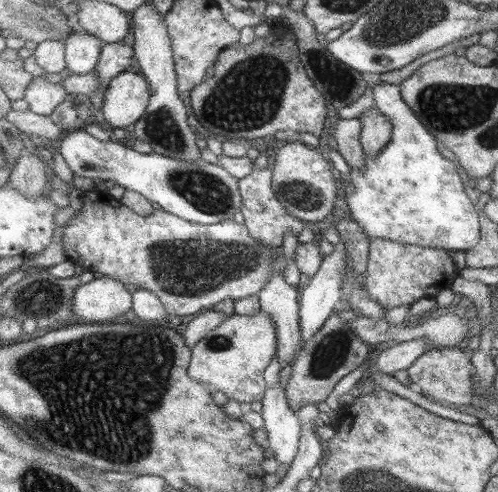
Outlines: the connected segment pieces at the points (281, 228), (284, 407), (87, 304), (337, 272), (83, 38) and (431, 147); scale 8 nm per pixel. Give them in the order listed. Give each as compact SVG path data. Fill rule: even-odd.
M253 164L252 171L247 176L238 179L238 191L240 194L239 212L243 216L243 225L246 226L249 234L258 239L262 246L264 244L264 246L280 248L283 237L286 235L286 230L290 230L291 234L298 235L303 230L303 227L306 226L306 223L291 216L283 208L283 205L273 194L271 179L272 170L269 170L267 166L257 167L255 164Z
M292 362L280 367L276 385L266 387L265 396L261 397L260 415L264 420L263 428L267 433L268 450L279 462L280 473L283 466L289 465L298 449L300 422L287 404L286 384L290 377Z
M103 275L79 286L74 296L74 316L69 320L70 326L83 322L107 322L128 311L132 306L132 297L124 285L117 278Z
M339 242L335 244L329 255L323 256L321 264L317 272L310 278L309 284L299 288L298 293L298 324L300 325L300 341L301 344L311 338L321 325L328 319L328 316L333 312L333 304L339 300L339 291L341 289L341 278L346 265L347 254L350 251L344 248L344 244Z
M77 29L71 38L67 38L66 62L68 73L81 76L96 71L100 56L104 48L101 48L103 40L89 34L82 29Z
M377 82L377 84L371 86L371 92L374 100L373 107L390 119L390 123L393 126L393 132L390 142L387 143L381 153L375 158L364 156L362 167L359 167L357 170L350 168L349 172L347 172L347 179L344 182L340 180L344 184L344 200L347 205L347 210L349 210L350 217L362 228L367 241L372 238L385 238L391 242L412 244L413 246L420 246L421 248L443 249L446 251L455 250L455 252L470 250L477 240L479 240L479 224L477 224L477 214L473 212L473 201L465 196L463 184L461 184L461 180L459 180L459 174L457 174L453 162L449 162L449 159L439 152L438 140L435 140L434 136L430 134L430 131L422 125L420 119L414 114L414 111L403 102L401 87L399 85L394 86L393 84L381 84L381 82Z

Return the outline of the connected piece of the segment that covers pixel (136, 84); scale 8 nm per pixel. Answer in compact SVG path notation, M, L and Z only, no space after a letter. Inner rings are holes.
M121 72L105 91L103 116L113 128L131 126L145 112L148 98L148 85L142 76Z

